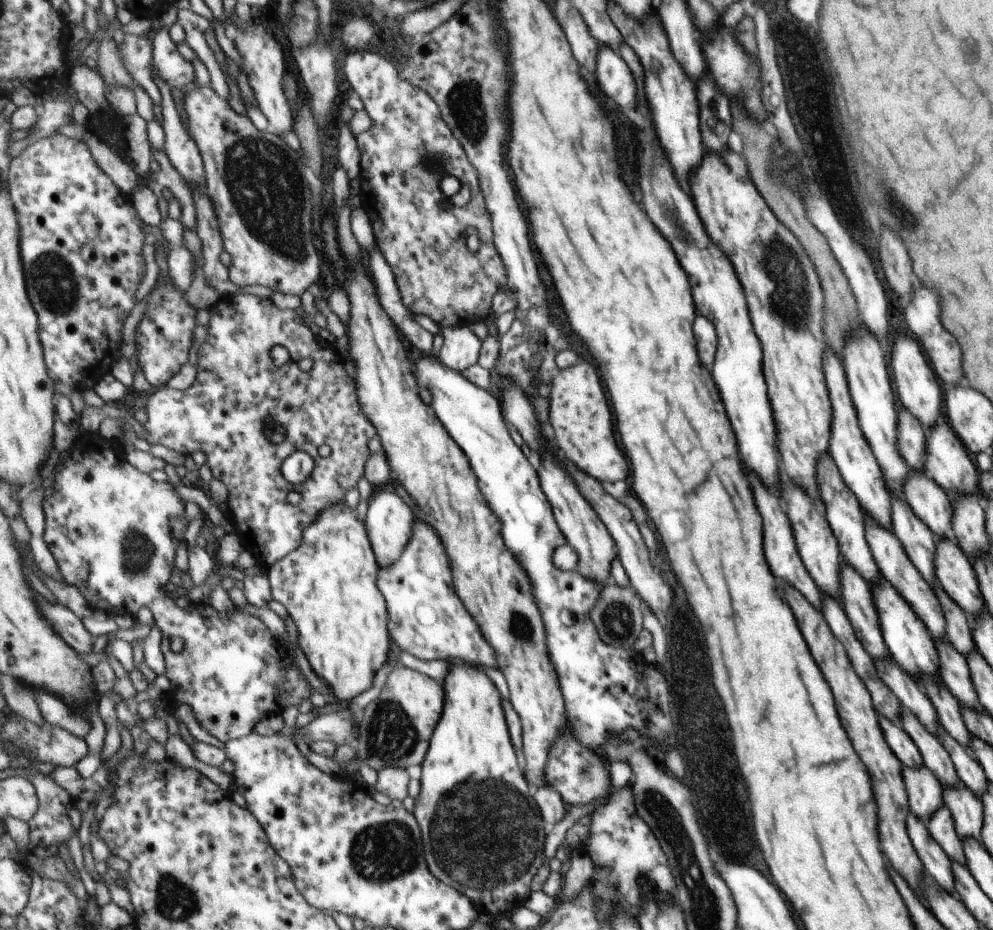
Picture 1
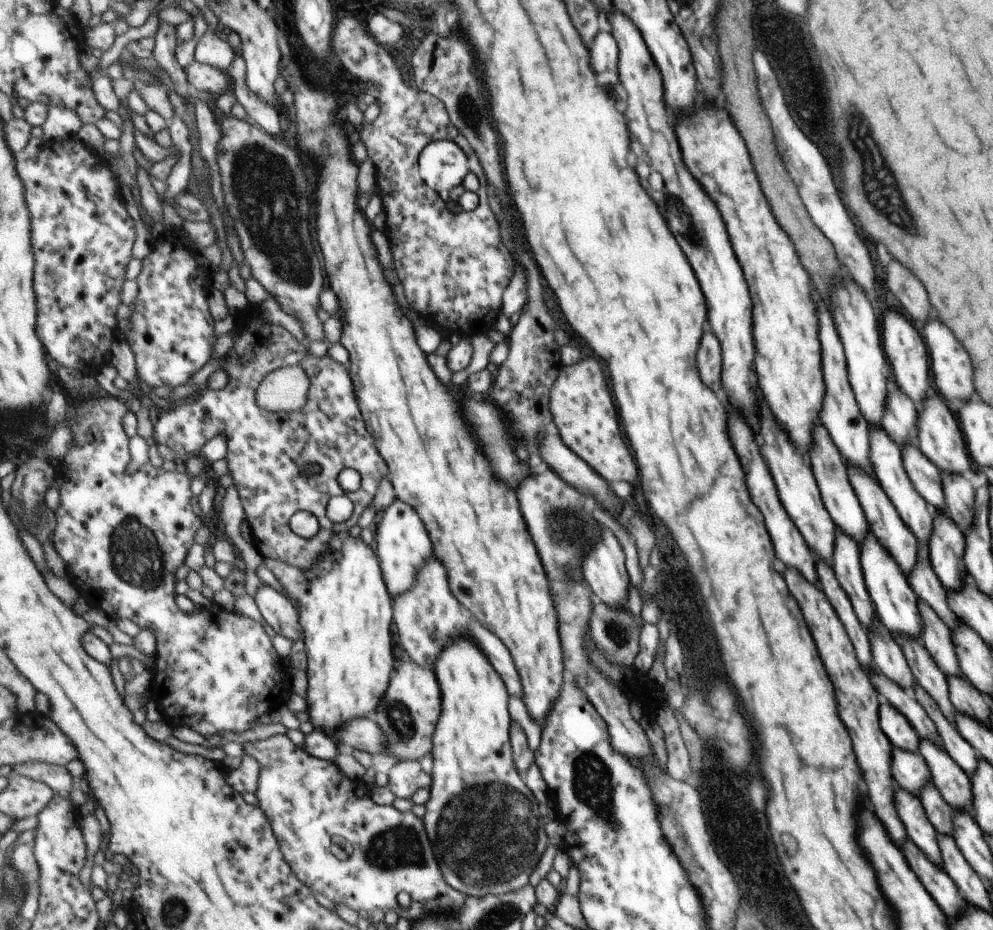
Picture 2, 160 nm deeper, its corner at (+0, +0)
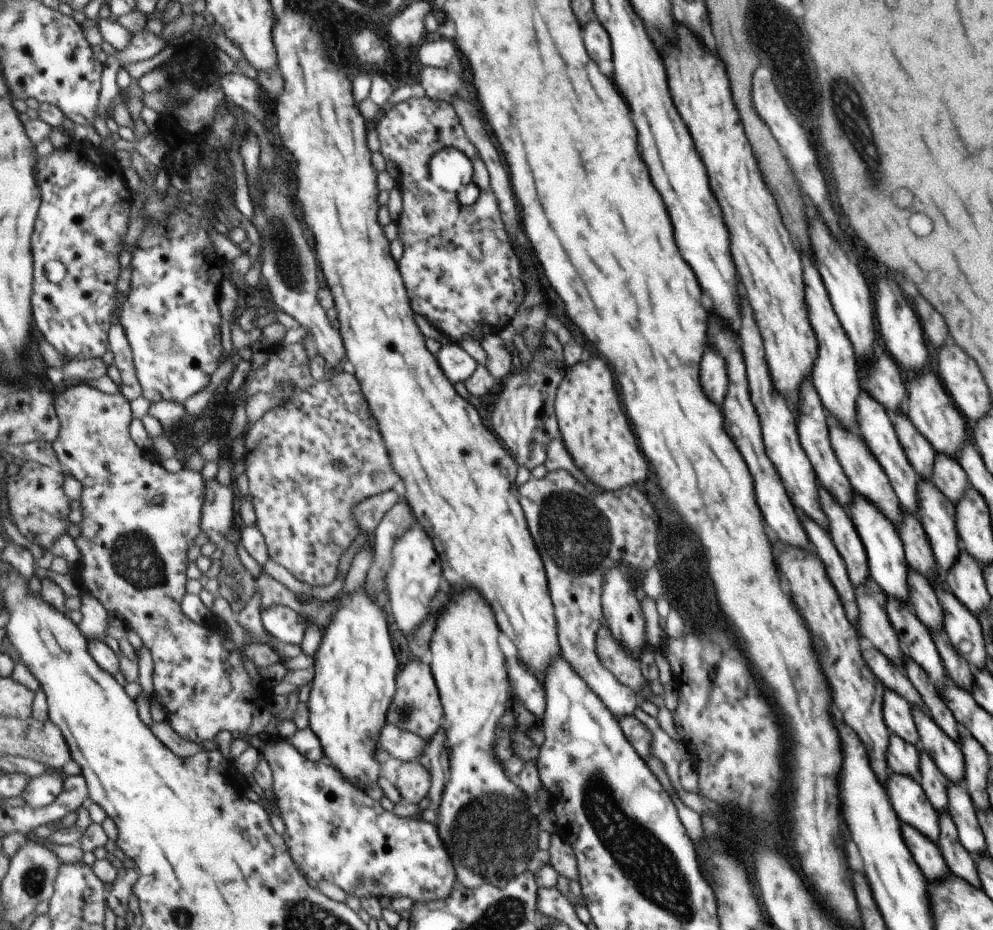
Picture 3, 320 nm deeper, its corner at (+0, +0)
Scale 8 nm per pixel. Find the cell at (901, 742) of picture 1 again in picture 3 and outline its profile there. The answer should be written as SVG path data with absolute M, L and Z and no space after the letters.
M885 688L883 694L883 722L894 735L911 743L917 750L921 748L919 737L910 711L911 704L906 697L894 690Z

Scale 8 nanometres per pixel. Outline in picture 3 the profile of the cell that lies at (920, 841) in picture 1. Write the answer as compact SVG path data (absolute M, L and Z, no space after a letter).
M891 771L885 784L887 792L891 792L891 804L895 804L895 812L899 812L899 820L919 828L923 836L936 844L940 830L938 812L927 800L918 781Z

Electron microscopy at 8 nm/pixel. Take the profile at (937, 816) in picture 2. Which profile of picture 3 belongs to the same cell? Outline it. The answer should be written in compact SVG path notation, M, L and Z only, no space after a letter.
M923 748L918 750L919 762L919 780L927 800L931 806L938 812L945 811L947 806L946 788L948 780L946 776L937 768L933 759L925 752Z

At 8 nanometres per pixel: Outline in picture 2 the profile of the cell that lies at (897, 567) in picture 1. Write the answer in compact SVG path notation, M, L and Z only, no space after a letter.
M845 463L847 474L850 479L851 488L857 494L858 500L861 502L862 511L865 513L869 530L873 536L886 548L896 561L899 568L908 575L908 572L913 568L916 559L917 540L913 533L905 526L905 523L899 518L897 511L887 495L881 490L879 483L874 476L868 475L863 469L857 468L849 463Z

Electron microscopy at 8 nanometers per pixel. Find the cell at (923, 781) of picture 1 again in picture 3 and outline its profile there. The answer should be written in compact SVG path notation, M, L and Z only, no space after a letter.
M890 734L890 746L887 754L887 764L897 774L910 776L913 780L919 780L919 755L918 750L900 736Z

